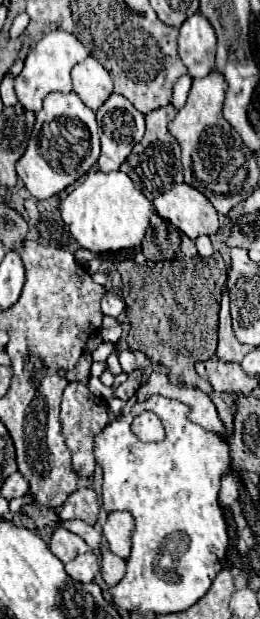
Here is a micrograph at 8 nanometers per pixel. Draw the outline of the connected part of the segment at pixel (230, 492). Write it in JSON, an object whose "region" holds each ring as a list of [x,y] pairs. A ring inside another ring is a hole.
{"region":[[[227,472],[221,480],[221,492],[219,492],[219,502],[221,506],[231,506],[239,496],[239,490],[237,490],[237,480],[235,476],[231,476],[231,472]]]}

